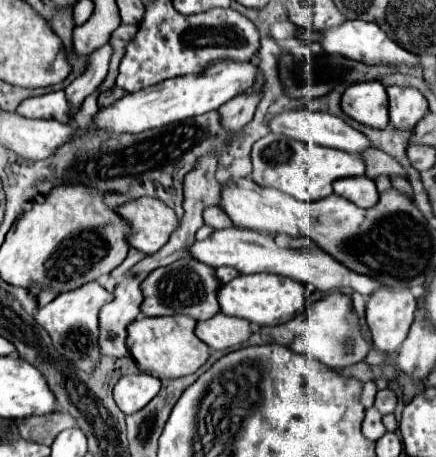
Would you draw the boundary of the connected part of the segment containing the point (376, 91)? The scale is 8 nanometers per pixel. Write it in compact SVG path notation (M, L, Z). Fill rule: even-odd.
M378 81L350 85L342 95L342 111L354 121L384 129L388 125L388 97Z

